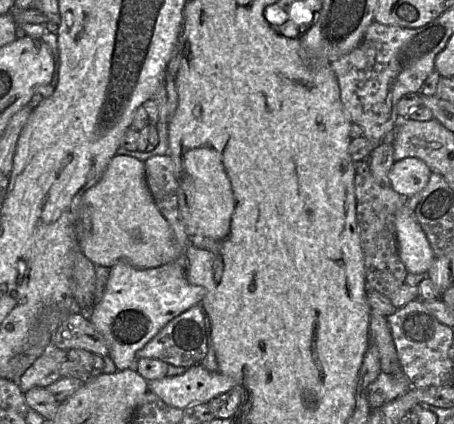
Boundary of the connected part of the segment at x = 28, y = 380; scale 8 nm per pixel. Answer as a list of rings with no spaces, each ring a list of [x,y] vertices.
[[[53,344],[30,366],[19,379],[19,388],[26,393],[32,388],[46,388],[61,378],[61,365],[68,360],[68,351]]]

